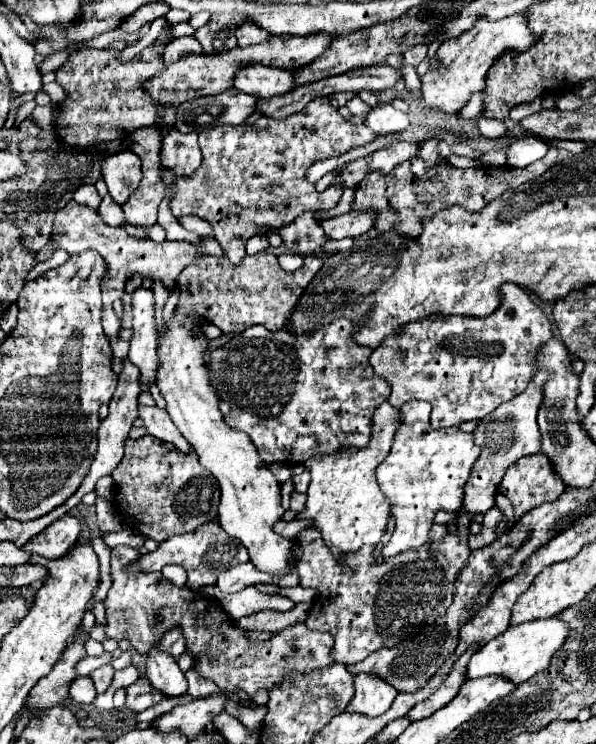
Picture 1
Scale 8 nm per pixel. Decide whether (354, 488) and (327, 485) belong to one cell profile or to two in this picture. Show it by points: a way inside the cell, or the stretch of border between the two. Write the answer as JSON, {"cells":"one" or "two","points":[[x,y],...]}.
{"cells":"one","points":[[340,484]]}

